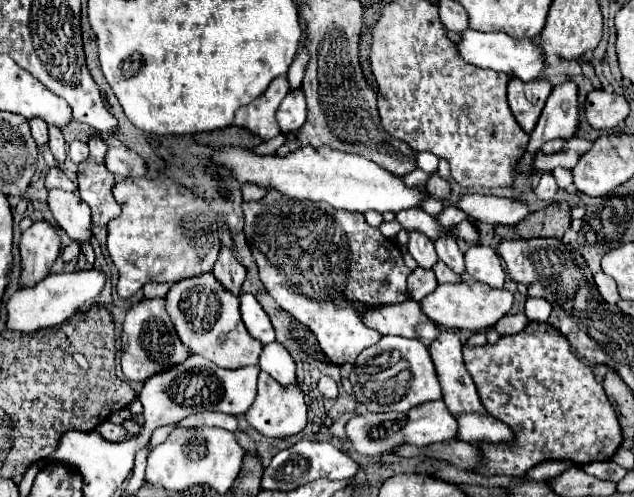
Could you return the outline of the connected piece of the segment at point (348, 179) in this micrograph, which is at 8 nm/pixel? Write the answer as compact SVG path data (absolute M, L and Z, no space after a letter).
M226 147L216 151L214 155L216 165L224 165L238 177L238 181L246 183L256 183L264 187L272 187L280 193L284 193L290 199L298 201L324 201L332 205L334 209L348 209L348 211L392 211L396 213L398 209L408 209L408 207L418 207L418 203L428 197L424 189L410 189L402 183L402 177L392 175L390 171L378 167L376 163L356 157L350 153L342 153L330 147L300 147L296 153L290 153L286 157L276 157L276 155L254 155L248 149L240 147Z

